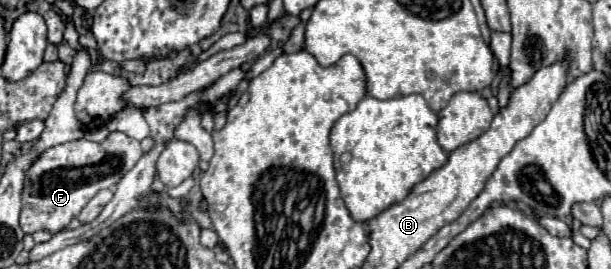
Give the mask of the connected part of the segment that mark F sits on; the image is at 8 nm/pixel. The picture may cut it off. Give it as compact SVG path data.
M110 132L102 142L74 140L44 150L26 170L20 228L26 234L34 234L38 230L64 230L98 190L116 186L116 182L140 160L140 156L140 142L126 136L124 132Z

